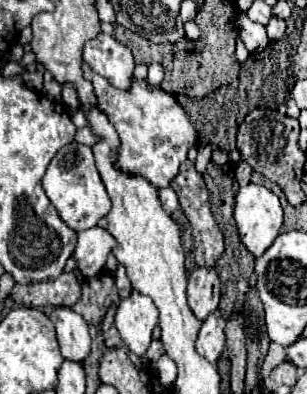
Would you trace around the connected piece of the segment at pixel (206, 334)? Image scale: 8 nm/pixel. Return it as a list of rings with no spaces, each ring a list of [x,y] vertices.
[[[210,314],[200,328],[200,334],[196,340],[196,352],[204,356],[210,364],[216,364],[222,350],[224,350],[224,330],[216,314]]]

